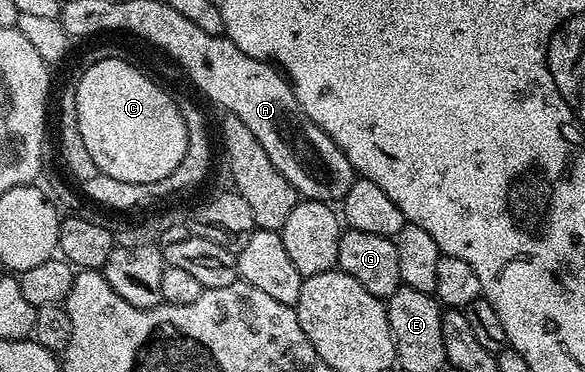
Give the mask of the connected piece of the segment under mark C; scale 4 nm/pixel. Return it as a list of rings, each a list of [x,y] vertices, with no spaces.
[[[100,59],[92,63],[80,75],[74,88],[78,109],[78,133],[94,159],[99,174],[128,182],[154,182],[177,169],[188,147],[188,130],[182,114],[176,108],[176,100],[167,95],[148,75],[143,75],[132,63],[124,59]]]

